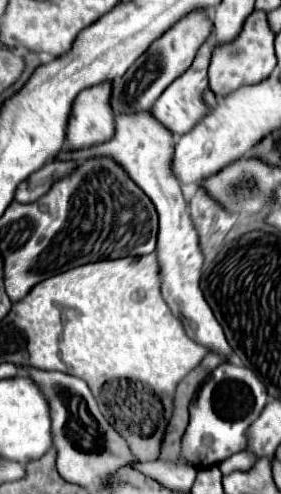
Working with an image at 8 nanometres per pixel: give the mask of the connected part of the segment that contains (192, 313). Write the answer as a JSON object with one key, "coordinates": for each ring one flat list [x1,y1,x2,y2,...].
{"coordinates":[[133,114,133,118,115,118,115,136,101,144,93,146,89,150,62,151,58,155,59,160,73,160,77,163,84,162,92,157,100,156,115,160,127,176,151,198,159,212,159,236,157,236,157,258,161,262,161,290,165,290,165,300,169,302,169,308,185,322,185,328,189,330,189,336,195,342,201,342,209,346,213,352,229,354,231,348,225,340,225,334,221,330,221,324,215,320,213,310,209,310,209,304,201,292,201,274,203,274,203,252,199,246,199,234,195,230,195,224,189,214,189,202,185,200,181,192,181,182,175,182,173,174,169,174,169,158,173,154,175,138,165,130,163,126,157,126,149,114]]}

